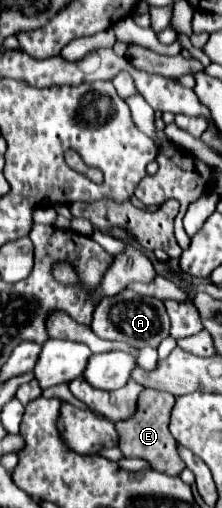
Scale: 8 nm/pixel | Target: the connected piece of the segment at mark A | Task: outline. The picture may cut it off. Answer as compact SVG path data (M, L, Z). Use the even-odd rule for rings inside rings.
M123 290L121 294L103 298L99 306L95 308L95 318L91 322L91 330L97 336L105 340L127 342L135 348L143 348L143 346L157 348L159 342L169 336L169 328L171 328L171 322L169 322L169 314L165 310L163 300L141 296L133 290Z

